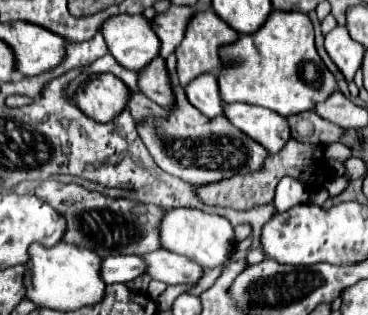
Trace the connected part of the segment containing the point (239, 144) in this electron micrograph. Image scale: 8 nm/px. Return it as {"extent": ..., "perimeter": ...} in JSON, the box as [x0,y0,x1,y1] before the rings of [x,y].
{"extent":[138,54,268,186],"perimeter":[[[170,54],[166,58],[166,64],[168,64],[168,70],[170,70],[174,90],[176,90],[178,110],[170,112],[166,120],[164,118],[148,118],[144,124],[138,124],[140,138],[144,140],[146,148],[150,150],[152,158],[156,160],[156,164],[164,172],[168,172],[172,176],[178,176],[192,186],[208,184],[208,182],[216,182],[216,180],[230,178],[230,176],[236,176],[236,174],[260,170],[264,158],[268,156],[268,150],[262,148],[250,136],[246,136],[244,132],[240,132],[226,116],[218,116],[218,118],[212,118],[212,120],[202,116],[188,102],[188,98],[184,94],[184,88],[178,84],[176,54]]]}

